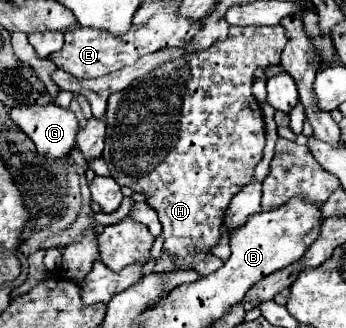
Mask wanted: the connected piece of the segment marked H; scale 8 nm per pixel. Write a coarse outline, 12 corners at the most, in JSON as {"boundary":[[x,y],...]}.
{"boundary":[[232,27],[112,93],[104,161],[202,277],[262,159],[254,69]]}

